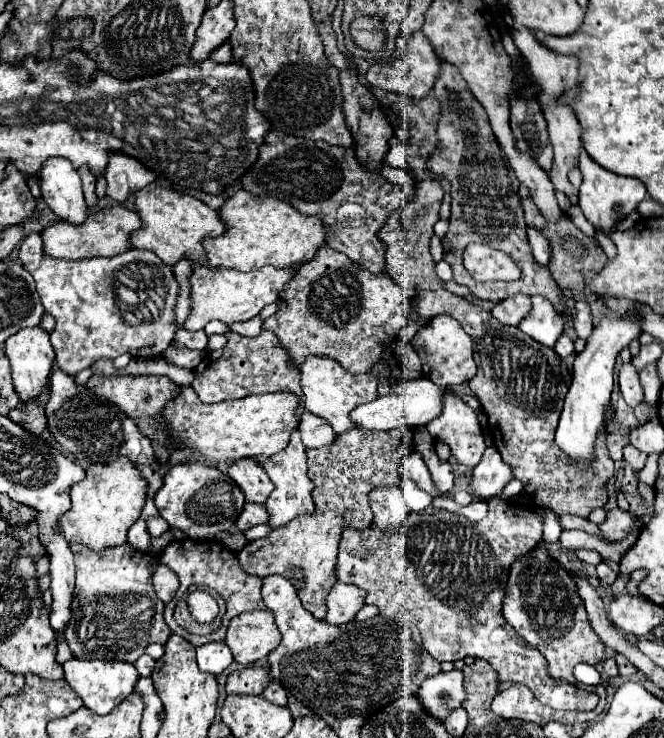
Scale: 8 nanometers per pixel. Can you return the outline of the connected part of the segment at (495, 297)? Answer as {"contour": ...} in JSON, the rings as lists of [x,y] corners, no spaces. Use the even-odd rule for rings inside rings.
{"contour":[[[442,63],[440,77],[434,85],[434,95],[440,101],[440,121],[436,129],[440,145],[428,157],[426,167],[430,173],[450,181],[452,215],[450,215],[450,229],[444,235],[442,245],[444,245],[444,261],[450,263],[454,269],[454,281],[466,285],[478,299],[484,301],[502,301],[518,293],[548,297],[548,281],[552,281],[552,275],[544,265],[536,263],[532,255],[522,205],[518,205],[518,197],[510,189],[508,169],[500,153],[498,141],[492,133],[492,127],[488,123],[486,111],[470,93],[458,69],[452,67],[450,63]],[[474,241],[508,243],[508,255],[522,269],[522,277],[512,283],[474,281],[462,265],[462,249]]]}

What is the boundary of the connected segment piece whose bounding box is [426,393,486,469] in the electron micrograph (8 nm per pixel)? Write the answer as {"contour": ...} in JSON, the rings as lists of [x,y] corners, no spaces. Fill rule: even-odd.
{"contour":[[[452,393],[444,395],[442,403],[442,413],[430,421],[426,429],[436,443],[446,443],[450,447],[452,457],[460,465],[474,469],[486,449],[478,417],[462,399]]]}

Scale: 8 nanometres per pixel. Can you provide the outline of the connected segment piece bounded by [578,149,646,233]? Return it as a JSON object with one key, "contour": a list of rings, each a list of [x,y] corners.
{"contour":[[[580,149],[580,165],[578,169],[582,171],[582,185],[580,185],[580,207],[586,219],[596,227],[602,229],[604,233],[614,231],[614,225],[624,219],[632,209],[638,207],[638,203],[646,197],[646,187],[640,179],[634,177],[624,177],[616,175],[612,171],[606,171],[600,167],[584,149]]]}

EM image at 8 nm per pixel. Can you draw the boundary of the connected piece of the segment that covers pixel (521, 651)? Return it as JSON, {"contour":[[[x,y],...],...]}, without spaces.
{"contour":[[[498,497],[488,501],[488,515],[474,523],[462,517],[452,517],[448,511],[438,511],[434,507],[422,513],[412,513],[402,525],[398,537],[382,537],[374,527],[366,531],[348,529],[342,533],[342,545],[338,549],[336,577],[338,581],[352,583],[366,591],[366,603],[376,605],[380,615],[400,623],[414,623],[422,633],[424,649],[436,661],[456,661],[464,657],[484,659],[492,665],[498,681],[524,683],[542,704],[561,711],[590,711],[598,703],[598,697],[586,689],[572,683],[554,681],[546,673],[546,659],[534,647],[530,647],[514,631],[512,625],[502,617],[502,601],[506,593],[506,579],[512,561],[530,553],[542,541],[542,515],[532,505],[498,501]]]}

